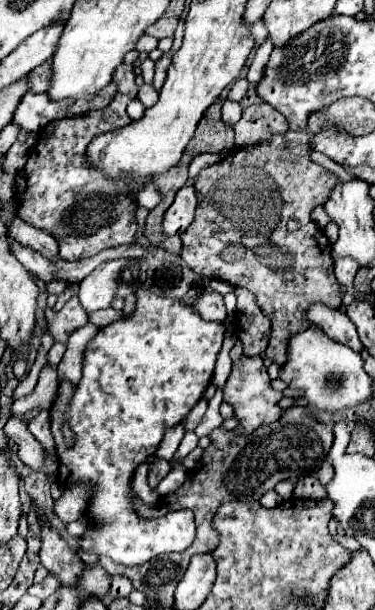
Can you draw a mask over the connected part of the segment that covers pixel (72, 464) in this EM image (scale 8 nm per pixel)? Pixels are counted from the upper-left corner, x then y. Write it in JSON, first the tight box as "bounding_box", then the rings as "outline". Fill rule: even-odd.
{"bounding_box":[52,289,226,565],"outline":[[[140,289],[134,315],[122,317],[98,331],[88,343],[84,357],[84,371],[78,385],[64,381],[58,391],[58,403],[52,411],[52,435],[58,453],[58,483],[62,487],[88,485],[90,499],[86,509],[88,527],[84,535],[76,537],[78,545],[96,555],[106,555],[120,565],[142,565],[152,557],[172,551],[184,551],[194,541],[194,513],[188,509],[170,511],[158,519],[144,519],[132,509],[132,475],[140,463],[156,453],[164,433],[186,419],[192,407],[202,399],[202,393],[212,381],[216,355],[222,347],[226,327],[222,323],[210,323],[200,319],[194,307],[170,297],[156,297],[150,291]],[[68,417],[68,425],[76,435],[74,449],[68,449],[62,437],[62,419]]]}

